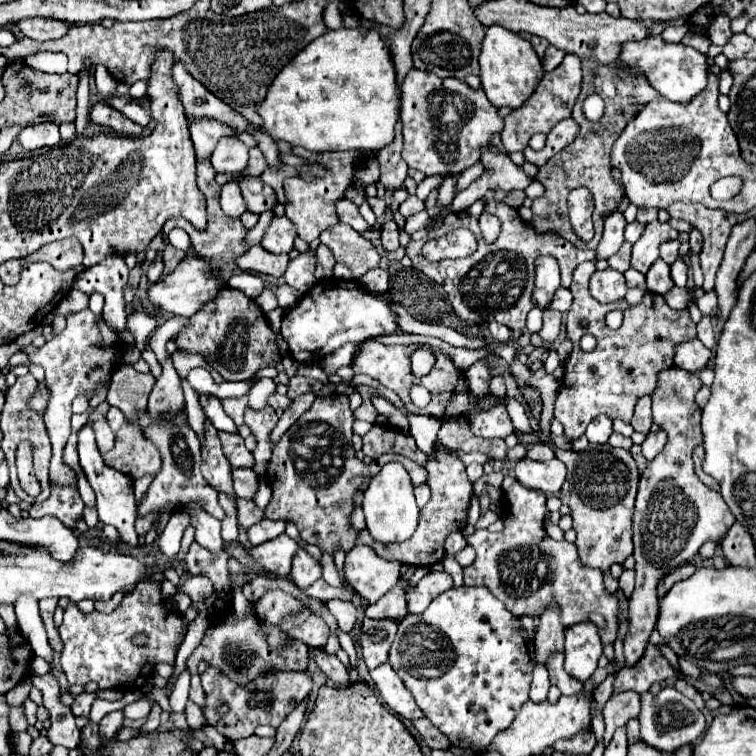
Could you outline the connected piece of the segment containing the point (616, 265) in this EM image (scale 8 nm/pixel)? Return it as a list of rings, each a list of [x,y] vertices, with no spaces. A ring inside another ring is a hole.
[[[625,241],[625,243],[621,245],[621,249],[619,249],[615,255],[611,255],[611,257],[607,259],[607,263],[609,263],[611,269],[623,273],[623,271],[629,269],[629,257],[631,257],[631,243]]]

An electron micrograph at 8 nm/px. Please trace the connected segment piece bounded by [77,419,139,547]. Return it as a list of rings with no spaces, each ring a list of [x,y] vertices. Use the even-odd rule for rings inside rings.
[[[89,419],[81,431],[79,431],[79,463],[89,479],[89,485],[93,487],[95,495],[97,495],[97,513],[99,513],[99,521],[103,523],[109,523],[113,527],[117,527],[117,531],[121,533],[121,539],[129,545],[137,545],[139,543],[139,537],[135,533],[135,525],[133,525],[133,481],[125,475],[125,473],[119,473],[111,467],[107,467],[101,459],[101,453],[97,449],[97,443],[95,443],[95,431],[93,431],[93,421]]]

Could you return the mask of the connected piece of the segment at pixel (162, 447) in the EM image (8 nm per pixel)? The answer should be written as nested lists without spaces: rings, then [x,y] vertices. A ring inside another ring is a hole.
[[[155,421],[155,425],[151,425],[151,429],[143,429],[143,433],[147,433],[147,437],[151,437],[151,443],[157,445],[159,453],[161,453],[161,471],[155,475],[153,483],[149,485],[145,497],[139,501],[137,505],[137,515],[149,515],[149,513],[175,513],[185,505],[199,505],[203,511],[207,511],[209,515],[213,515],[215,519],[223,519],[225,513],[217,501],[217,491],[207,485],[207,481],[203,479],[199,465],[201,465],[201,443],[199,437],[195,435],[195,431],[189,425],[163,425],[159,427],[159,421]]]

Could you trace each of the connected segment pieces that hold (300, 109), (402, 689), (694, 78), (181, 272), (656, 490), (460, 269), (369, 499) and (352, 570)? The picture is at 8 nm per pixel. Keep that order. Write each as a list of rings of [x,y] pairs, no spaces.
[[[337,29],[311,41],[295,59],[291,59],[271,83],[263,105],[259,105],[263,129],[269,137],[287,141],[313,153],[383,149],[393,141],[393,127],[399,115],[399,93],[391,55],[375,29]]]
[[[383,663],[377,669],[373,669],[371,679],[375,681],[375,687],[379,689],[383,701],[389,705],[391,711],[401,715],[403,719],[423,717],[423,711],[415,705],[411,691],[403,685],[403,681],[399,681],[399,675],[391,669],[389,663]]]
[[[651,35],[643,41],[635,41],[631,45],[623,45],[617,57],[617,67],[627,71],[639,71],[647,77],[659,95],[669,101],[689,103],[705,85],[707,85],[707,57],[693,47],[685,47],[683,43],[667,43],[659,35]]]
[[[185,257],[181,261],[181,265],[169,273],[167,277],[163,277],[159,283],[151,285],[147,289],[147,299],[151,305],[155,305],[161,311],[167,311],[171,315],[183,315],[183,317],[191,317],[193,313],[199,311],[199,307],[209,301],[211,297],[215,297],[219,285],[219,277],[215,277],[211,273],[211,267],[207,267],[203,261],[195,259],[195,257]]]
[[[679,367],[663,369],[655,387],[653,399],[653,421],[667,433],[667,443],[663,451],[649,461],[647,469],[641,473],[635,513],[633,513],[633,543],[635,543],[635,591],[629,599],[629,633],[625,637],[625,661],[635,665],[645,647],[651,631],[655,629],[659,613],[657,583],[677,565],[693,559],[699,547],[707,541],[719,541],[729,527],[735,523],[731,509],[717,491],[705,487],[693,471],[691,453],[697,445],[703,445],[701,431],[701,409],[695,403],[695,393],[701,389],[701,379]]]
[[[489,203],[485,209],[489,213],[495,213],[501,221],[499,239],[493,243],[487,243],[483,239],[477,217],[469,215],[467,211],[449,213],[445,219],[445,225],[433,233],[429,233],[429,237],[427,237],[427,239],[431,239],[431,237],[443,235],[445,229],[467,227],[475,233],[475,237],[479,241],[479,249],[471,257],[467,257],[467,259],[441,259],[437,263],[429,263],[421,255],[423,239],[421,241],[409,241],[409,245],[405,247],[405,253],[411,257],[413,269],[425,273],[429,279],[433,279],[435,283],[445,287],[449,303],[453,305],[453,309],[461,321],[465,321],[469,325],[481,325],[481,323],[497,321],[497,323],[507,325],[511,331],[523,331],[525,329],[525,317],[533,309],[531,291],[533,291],[533,281],[535,281],[535,259],[541,255],[555,257],[559,263],[559,269],[561,269],[563,287],[569,287],[573,269],[583,261],[593,261],[595,251],[583,251],[583,249],[577,249],[575,245],[571,245],[571,257],[569,257],[567,255],[569,243],[565,239],[555,237],[555,235],[535,233],[531,229],[531,225],[525,223],[517,215],[517,211],[513,207],[503,205],[503,203]]]
[[[387,463],[369,483],[369,487],[363,493],[363,513],[365,513],[365,521],[367,521],[367,531],[371,533],[371,537],[383,545],[389,543],[401,543],[405,539],[409,539],[417,527],[417,517],[419,517],[419,507],[415,503],[415,495],[413,495],[413,485],[411,479],[407,475],[407,471],[403,469],[401,463]]]
[[[355,545],[345,553],[345,579],[371,605],[399,581],[401,565],[379,557],[369,545]]]

